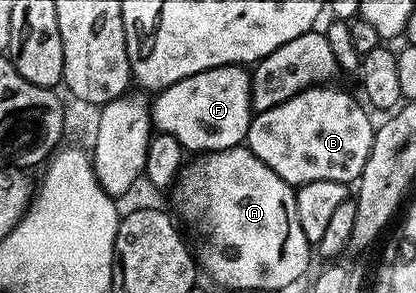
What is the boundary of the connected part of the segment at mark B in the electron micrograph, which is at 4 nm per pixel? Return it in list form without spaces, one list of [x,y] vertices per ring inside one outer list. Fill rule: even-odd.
[[[316,85],[300,91],[292,95],[292,99],[257,114],[250,124],[245,144],[254,152],[256,159],[272,167],[272,171],[276,171],[276,175],[290,185],[297,187],[304,183],[316,183],[320,179],[354,183],[364,171],[364,163],[368,163],[374,142],[375,122],[370,122],[366,114],[367,106],[361,100],[358,102],[352,94],[334,88]]]

